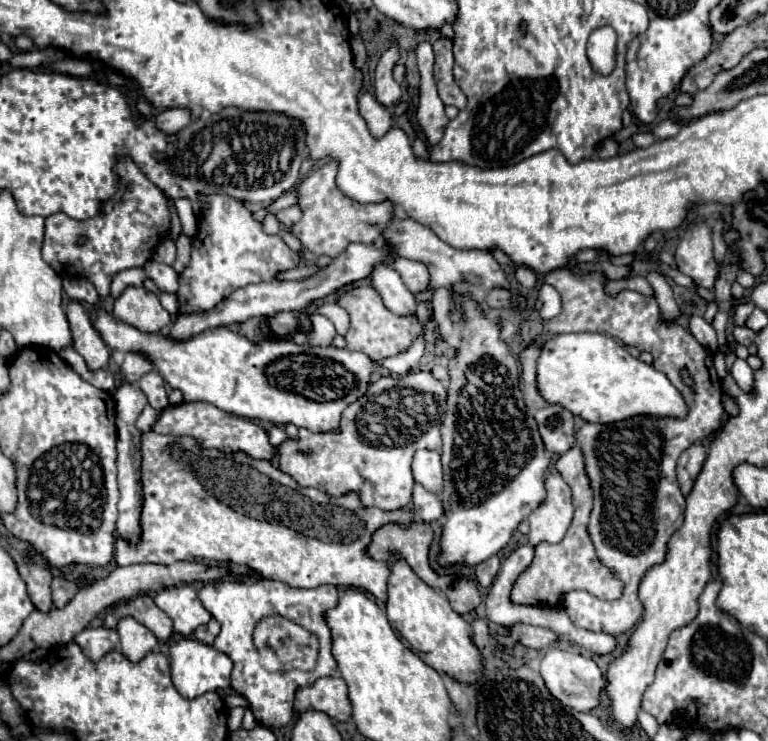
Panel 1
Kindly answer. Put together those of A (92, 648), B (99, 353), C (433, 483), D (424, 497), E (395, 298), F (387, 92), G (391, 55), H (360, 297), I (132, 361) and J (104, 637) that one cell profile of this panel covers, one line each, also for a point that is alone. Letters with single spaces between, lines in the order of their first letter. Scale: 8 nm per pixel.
A J
B
C
D
E
F G
H
I

